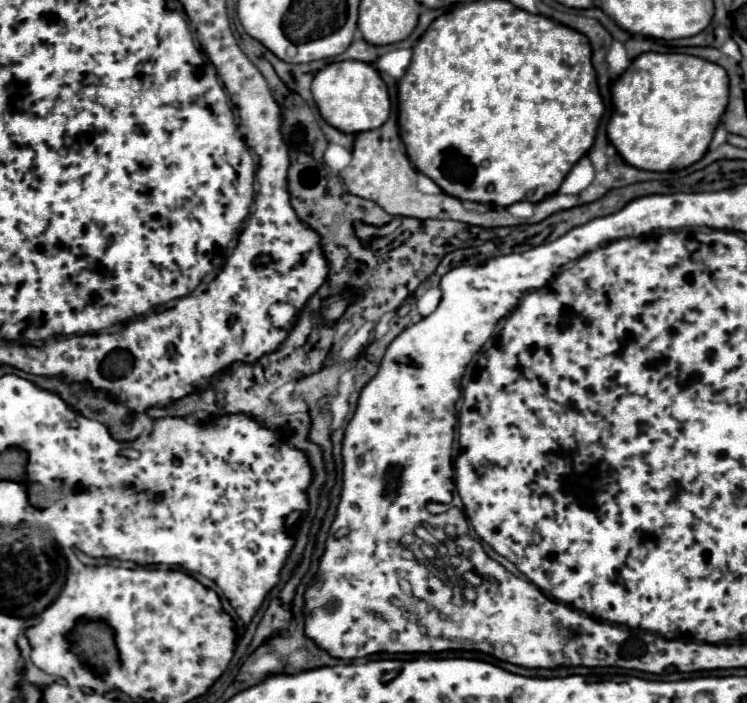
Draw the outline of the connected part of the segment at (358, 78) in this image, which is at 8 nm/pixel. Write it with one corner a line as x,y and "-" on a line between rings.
361,61
329,63
325,69
321,69
315,75
311,91
321,117
331,127
343,133
361,133
361,131
377,129
389,117
387,85
369,63
361,63

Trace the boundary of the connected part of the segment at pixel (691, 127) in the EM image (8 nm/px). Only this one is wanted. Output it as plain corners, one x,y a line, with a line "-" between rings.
643,53
611,89
613,117
607,137
625,159
645,171
677,171
697,163
727,107
727,71
701,57
683,53

